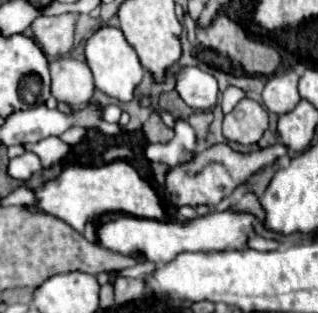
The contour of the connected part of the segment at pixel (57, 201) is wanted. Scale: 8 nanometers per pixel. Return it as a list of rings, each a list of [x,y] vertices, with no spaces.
[[[110,162],[98,168],[92,166],[68,166],[60,172],[58,178],[44,182],[34,190],[36,202],[26,206],[34,214],[50,214],[78,232],[84,232],[84,224],[104,212],[124,212],[130,216],[144,216],[154,220],[164,220],[166,212],[156,190],[138,176],[138,172],[128,162]]]

